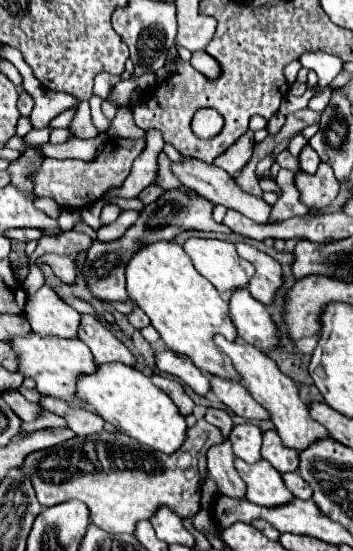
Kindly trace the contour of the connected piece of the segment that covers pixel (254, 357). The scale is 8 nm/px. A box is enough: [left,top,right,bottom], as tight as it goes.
[213,334,327,450]

